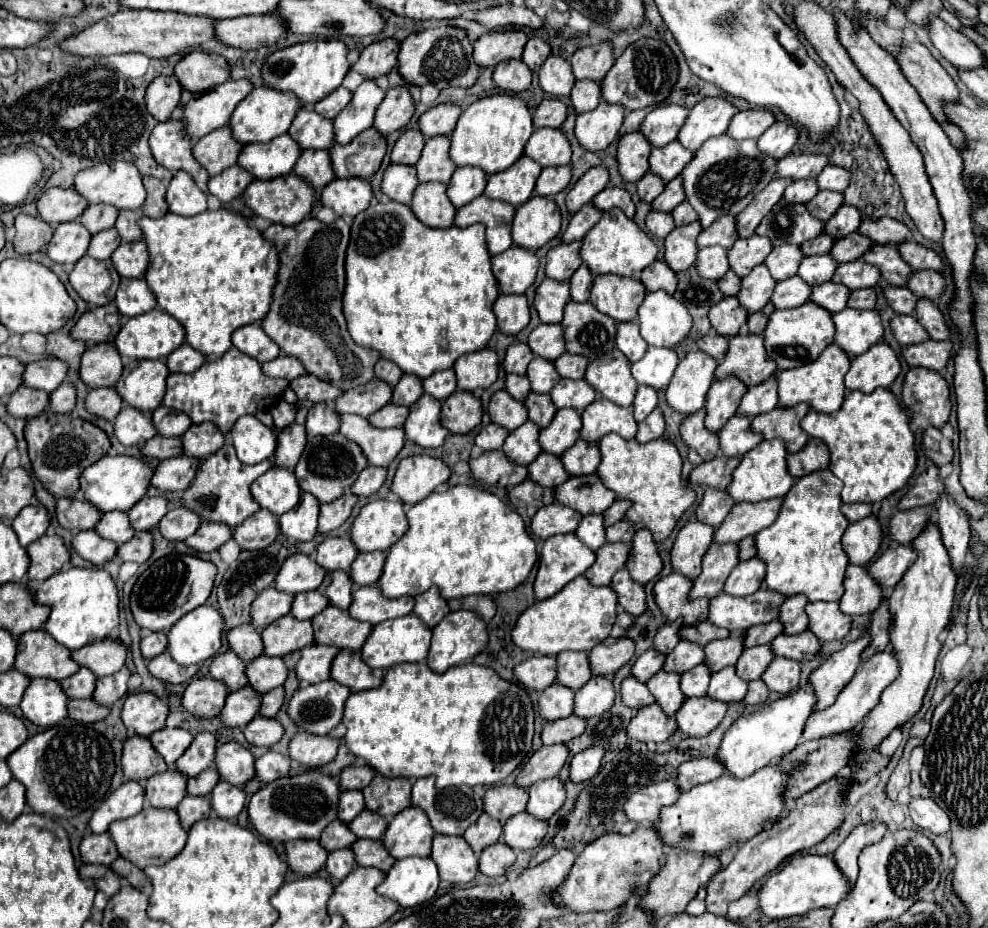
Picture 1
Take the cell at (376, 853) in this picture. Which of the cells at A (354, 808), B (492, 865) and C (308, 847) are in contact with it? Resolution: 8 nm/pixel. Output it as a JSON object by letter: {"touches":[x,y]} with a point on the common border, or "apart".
{"A":"apart","B":"apart","C":"apart"}

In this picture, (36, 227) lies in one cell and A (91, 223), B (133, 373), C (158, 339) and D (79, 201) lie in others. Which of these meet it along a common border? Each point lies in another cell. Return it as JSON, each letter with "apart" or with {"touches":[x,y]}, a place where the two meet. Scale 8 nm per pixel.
{"A":"apart","B":"apart","C":"apart","D":{"touches":[45,221]}}

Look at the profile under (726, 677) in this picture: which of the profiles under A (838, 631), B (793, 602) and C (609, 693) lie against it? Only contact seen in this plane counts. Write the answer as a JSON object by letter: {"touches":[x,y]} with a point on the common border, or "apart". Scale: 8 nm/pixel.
{"A":"apart","B":"apart","C":"apart"}

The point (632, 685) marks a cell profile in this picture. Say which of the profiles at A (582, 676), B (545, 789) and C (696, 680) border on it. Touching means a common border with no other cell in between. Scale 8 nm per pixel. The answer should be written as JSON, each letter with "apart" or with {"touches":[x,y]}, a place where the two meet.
{"A":"apart","B":"apart","C":"apart"}

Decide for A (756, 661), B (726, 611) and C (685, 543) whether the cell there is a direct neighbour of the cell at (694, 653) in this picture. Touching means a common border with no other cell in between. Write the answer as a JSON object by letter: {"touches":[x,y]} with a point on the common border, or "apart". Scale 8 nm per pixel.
{"A":"apart","B":"apart","C":"apart"}

